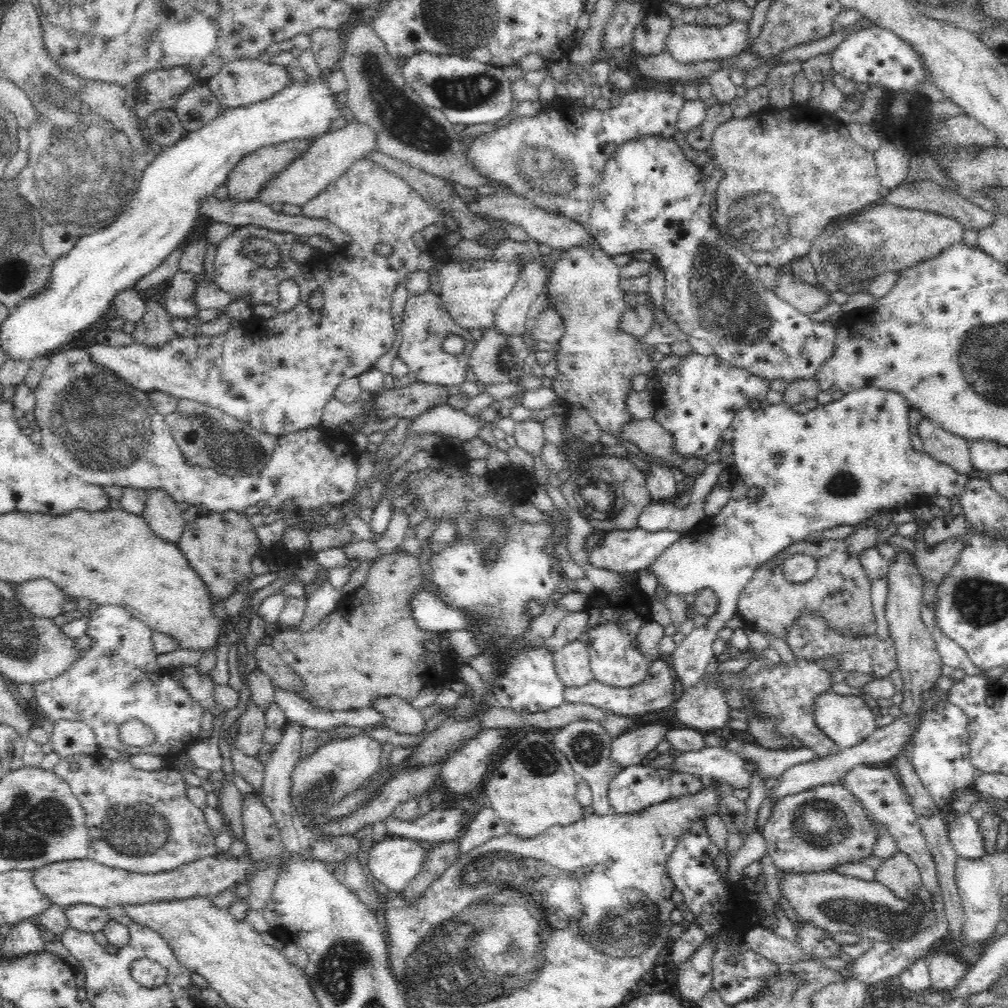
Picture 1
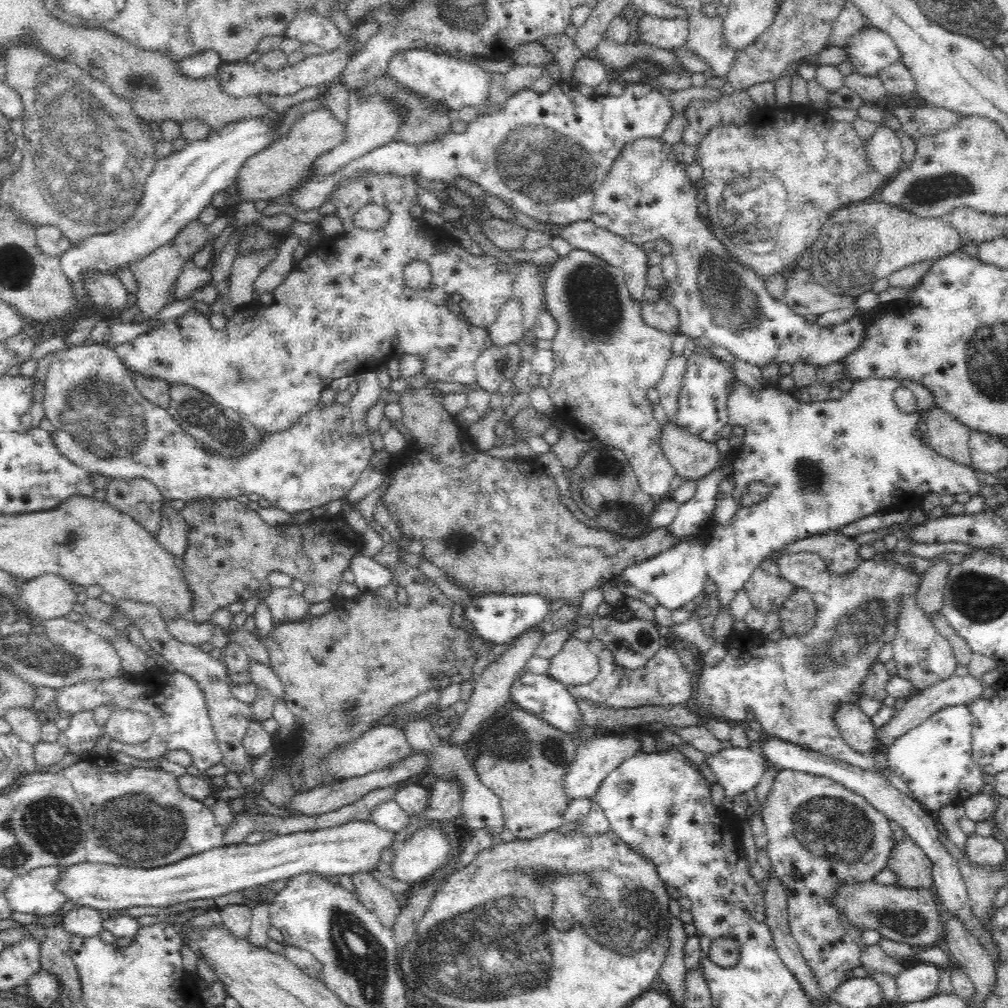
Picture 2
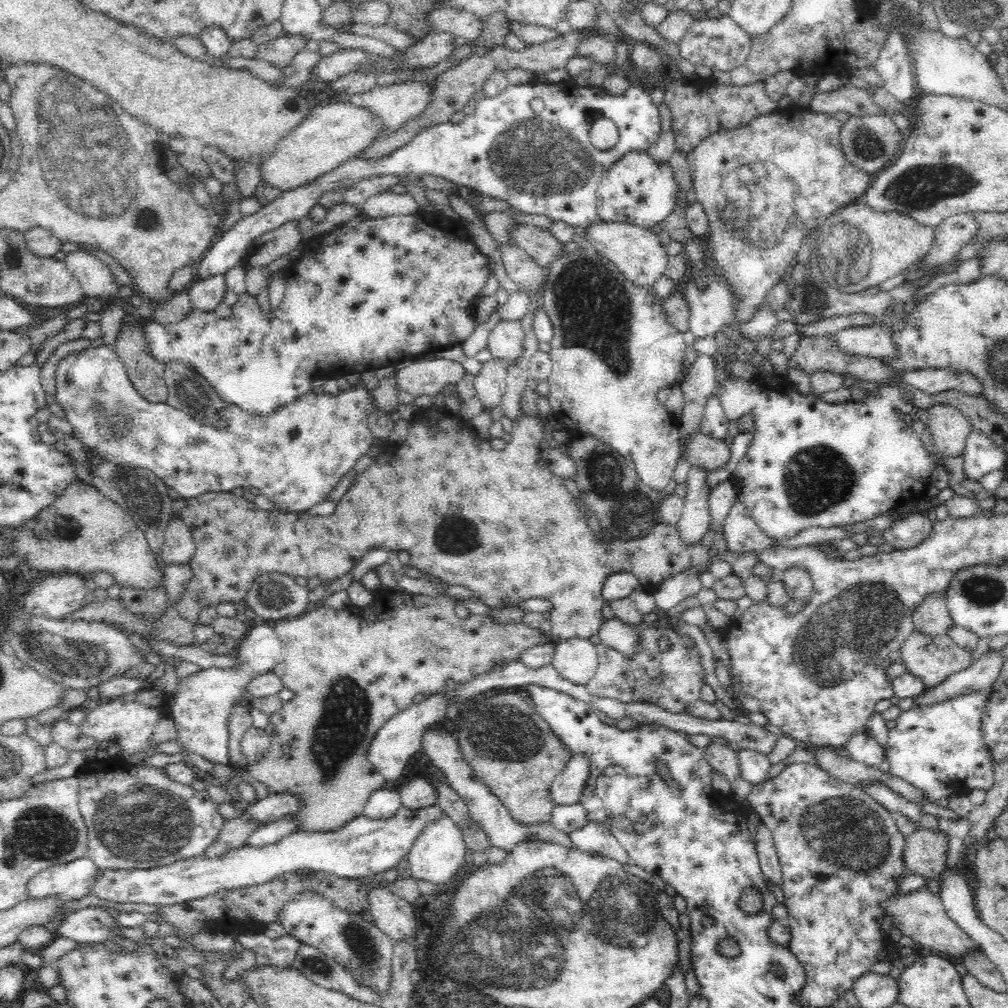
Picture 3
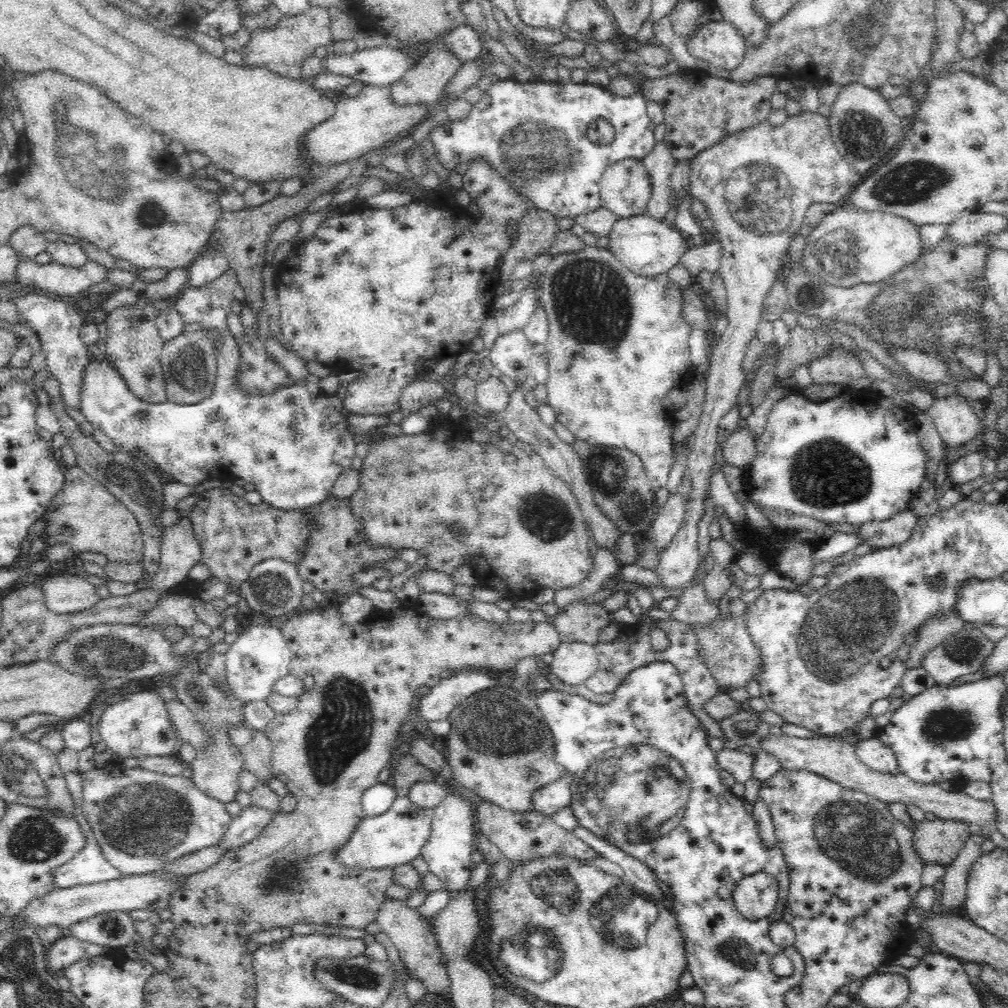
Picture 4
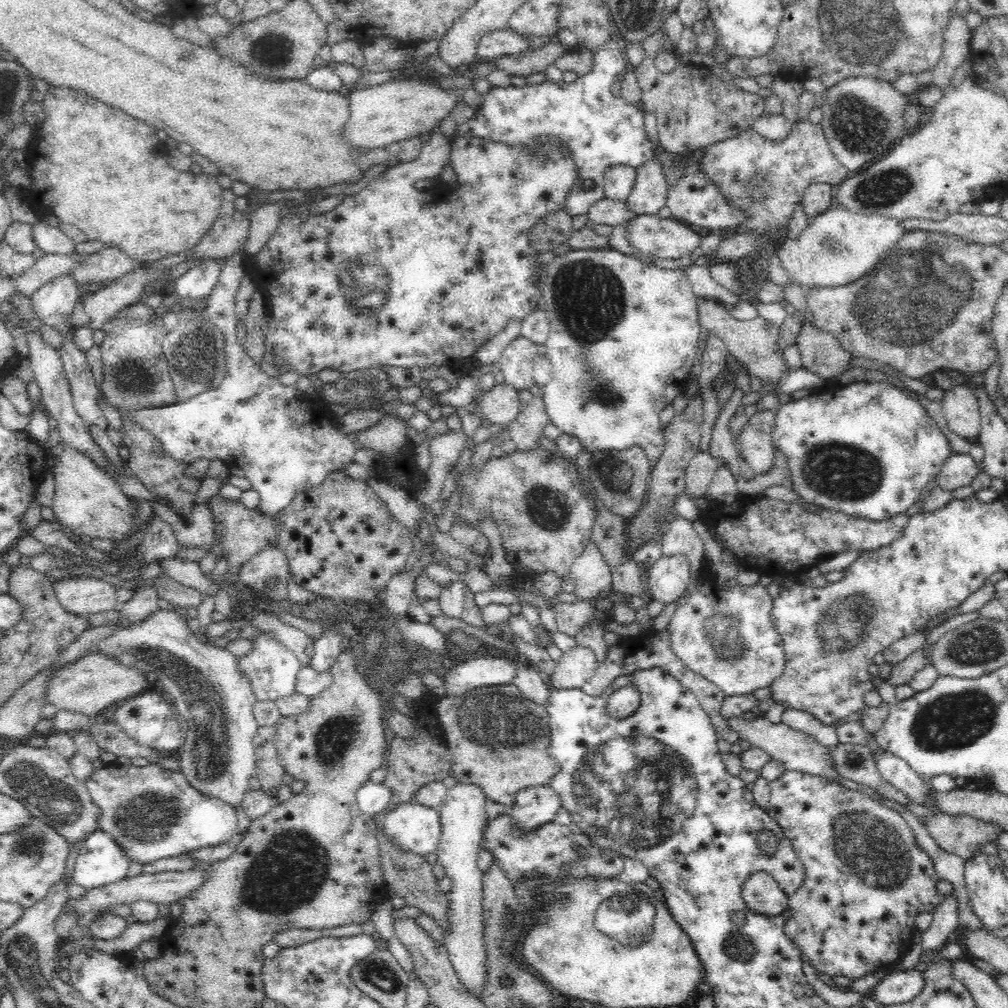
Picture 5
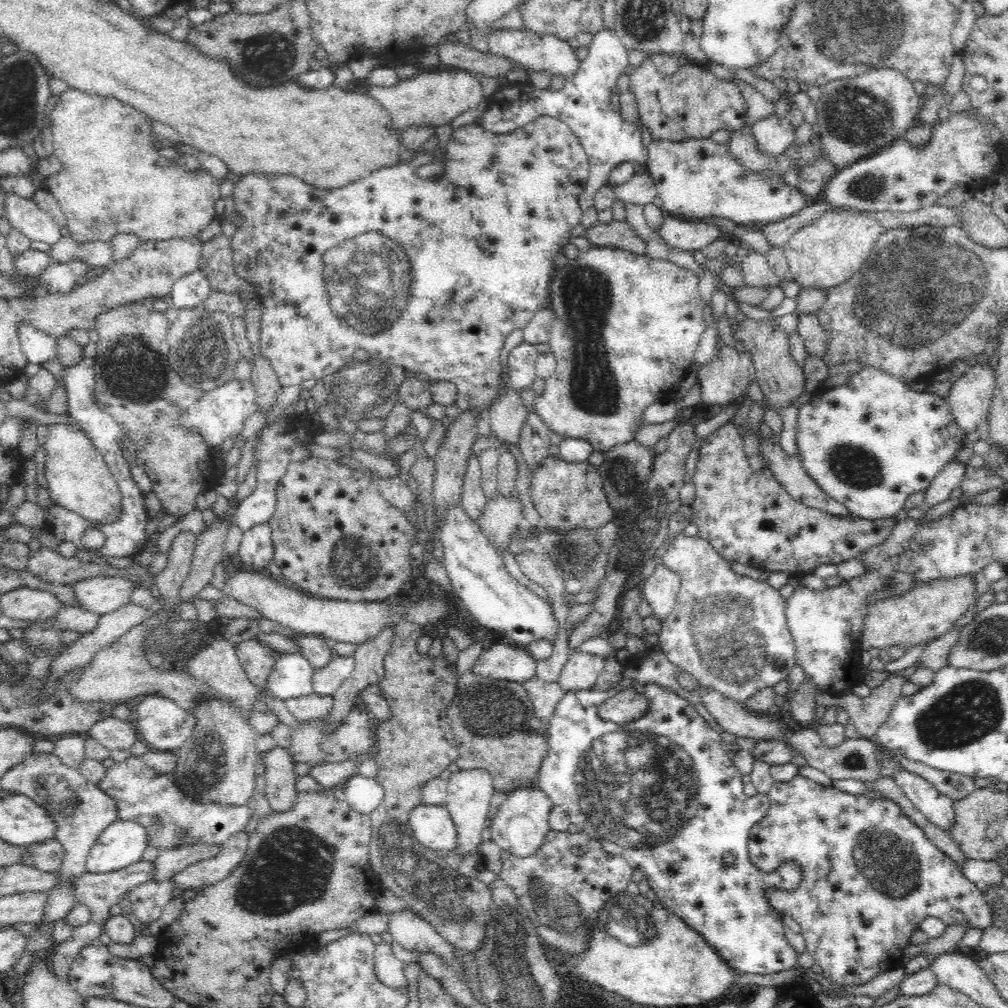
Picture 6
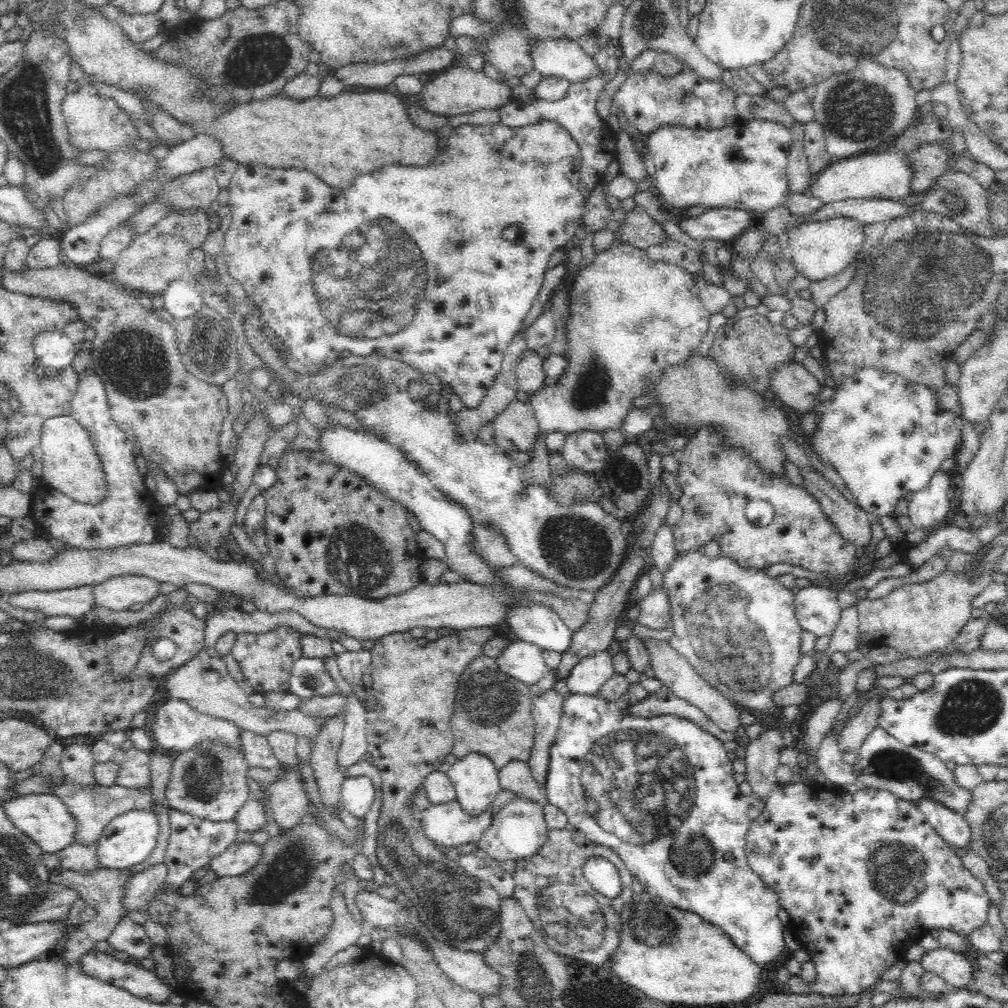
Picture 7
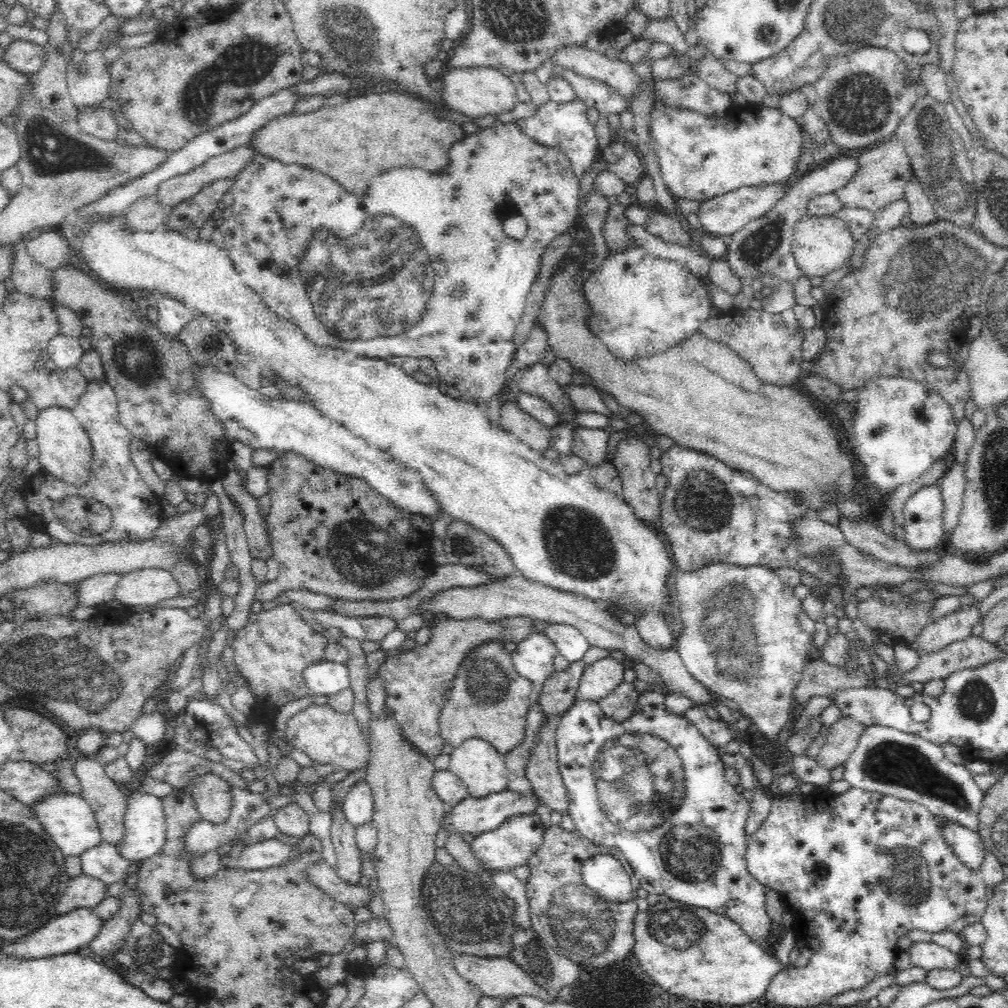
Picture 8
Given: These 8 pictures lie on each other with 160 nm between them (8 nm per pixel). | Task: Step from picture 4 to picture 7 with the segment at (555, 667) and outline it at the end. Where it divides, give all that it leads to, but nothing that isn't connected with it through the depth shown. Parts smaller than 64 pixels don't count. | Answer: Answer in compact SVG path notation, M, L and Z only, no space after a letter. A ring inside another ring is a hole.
M606 650L582 658L569 670L565 682L571 694L598 694L602 685L614 674L616 673L614 672L614 665L612 665L612 650Z

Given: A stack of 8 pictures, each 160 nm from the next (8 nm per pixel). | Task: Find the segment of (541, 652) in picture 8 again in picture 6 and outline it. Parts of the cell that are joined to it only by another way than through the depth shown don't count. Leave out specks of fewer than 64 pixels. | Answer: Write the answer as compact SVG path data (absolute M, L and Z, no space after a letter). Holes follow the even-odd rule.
M505 640L488 642L488 646L472 664L471 671L492 680L526 682L536 675L537 659L524 649Z

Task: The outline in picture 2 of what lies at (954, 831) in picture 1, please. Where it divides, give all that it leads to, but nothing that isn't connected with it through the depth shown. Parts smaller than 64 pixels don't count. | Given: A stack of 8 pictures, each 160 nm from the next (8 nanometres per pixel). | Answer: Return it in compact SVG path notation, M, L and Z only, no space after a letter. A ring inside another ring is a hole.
M973 833L966 837L964 844L965 856L973 865L994 866L1005 861L1006 845L995 840L991 836L981 836L978 833Z

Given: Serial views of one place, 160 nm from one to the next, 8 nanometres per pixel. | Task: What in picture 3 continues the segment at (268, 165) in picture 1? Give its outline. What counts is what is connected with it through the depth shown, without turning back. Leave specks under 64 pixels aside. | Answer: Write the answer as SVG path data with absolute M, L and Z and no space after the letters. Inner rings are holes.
M336 100L336 103L316 105L306 115L306 118L295 129L292 129L286 136L283 136L276 146L275 152L272 152L270 158L264 162L259 162L261 174L261 188L265 184L270 184L274 188L287 191L293 188L305 185L317 179L319 176L336 169L340 164L348 162L350 158L362 154L372 141L378 140L379 132L384 128L382 119L368 110L366 106L354 106L350 102Z

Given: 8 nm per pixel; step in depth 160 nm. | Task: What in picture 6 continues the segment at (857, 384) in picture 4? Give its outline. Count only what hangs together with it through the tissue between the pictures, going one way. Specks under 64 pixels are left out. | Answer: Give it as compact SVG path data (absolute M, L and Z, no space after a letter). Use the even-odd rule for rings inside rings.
M808 312L795 319L797 332L805 344L805 350L810 356L823 358L828 350L829 334L820 324L816 313Z

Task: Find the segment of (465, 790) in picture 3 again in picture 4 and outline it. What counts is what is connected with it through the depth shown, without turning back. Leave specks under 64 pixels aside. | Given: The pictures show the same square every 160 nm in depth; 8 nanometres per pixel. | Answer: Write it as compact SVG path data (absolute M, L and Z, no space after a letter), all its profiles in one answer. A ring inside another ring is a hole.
M482 799L475 808L475 826L514 865L521 865L522 863L556 853L564 853L568 857L577 859L599 856L594 848L582 842L573 831L564 830L554 822L553 817L542 815L542 813L534 810L515 813L504 810L486 799Z

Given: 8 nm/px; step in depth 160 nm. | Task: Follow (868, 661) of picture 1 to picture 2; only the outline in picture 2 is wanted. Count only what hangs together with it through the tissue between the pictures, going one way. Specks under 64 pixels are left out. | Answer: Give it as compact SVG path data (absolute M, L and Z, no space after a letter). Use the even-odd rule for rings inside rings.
M798 586L779 611L782 635L800 637L816 627L816 603L813 594Z

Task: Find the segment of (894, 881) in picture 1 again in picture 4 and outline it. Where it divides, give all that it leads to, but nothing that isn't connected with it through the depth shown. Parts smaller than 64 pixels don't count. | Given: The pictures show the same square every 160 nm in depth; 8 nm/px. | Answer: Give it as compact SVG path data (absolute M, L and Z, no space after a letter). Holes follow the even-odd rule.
M924 820L916 825L913 845L924 865L949 865L970 835L968 825L962 821Z

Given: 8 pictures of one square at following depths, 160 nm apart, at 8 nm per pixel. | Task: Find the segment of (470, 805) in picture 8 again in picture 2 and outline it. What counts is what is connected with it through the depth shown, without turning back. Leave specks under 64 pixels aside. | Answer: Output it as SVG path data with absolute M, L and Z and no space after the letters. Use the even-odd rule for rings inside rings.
M437 779L431 791L429 804L420 814L425 820L454 820L462 808L462 785L456 779ZM346 822L342 826L324 828L324 830L308 830L308 832L296 832L284 836L270 836L259 844L249 845L246 843L223 845L206 852L200 852L188 858L166 866L136 868L117 867L114 865L100 865L93 862L81 862L63 868L57 878L57 889L63 892L66 900L72 900L73 904L94 908L104 911L120 911L132 906L172 906L188 900L204 900L204 898L216 898L229 892L254 888L282 880L292 878L302 873L318 873L325 876L337 876L338 874L354 874L359 872L369 873L376 869L380 861L380 852L384 848L393 847L392 840L399 832L382 830L376 823Z

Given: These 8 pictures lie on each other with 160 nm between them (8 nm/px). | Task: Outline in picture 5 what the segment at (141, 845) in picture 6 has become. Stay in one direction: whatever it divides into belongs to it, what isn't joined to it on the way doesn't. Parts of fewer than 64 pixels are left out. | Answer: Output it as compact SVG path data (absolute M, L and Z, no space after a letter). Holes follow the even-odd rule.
M98 829L90 833L79 848L71 879L80 891L85 888L96 888L122 880L128 874L128 866L130 866L130 861L123 853L123 848L111 837L111 834Z

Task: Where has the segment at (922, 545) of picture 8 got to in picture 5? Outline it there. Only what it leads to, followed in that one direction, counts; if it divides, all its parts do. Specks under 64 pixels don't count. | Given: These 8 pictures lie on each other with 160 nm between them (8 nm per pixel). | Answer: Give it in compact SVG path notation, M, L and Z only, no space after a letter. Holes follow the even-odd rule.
M954 452L944 461L936 475L937 486L946 491L968 486L979 472L981 471L972 456Z

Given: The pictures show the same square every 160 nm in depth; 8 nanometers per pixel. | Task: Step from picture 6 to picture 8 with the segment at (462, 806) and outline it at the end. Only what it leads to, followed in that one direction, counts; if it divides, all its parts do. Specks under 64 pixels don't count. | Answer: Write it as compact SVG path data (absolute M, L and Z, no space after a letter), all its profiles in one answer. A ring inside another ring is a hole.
M468 738L457 746L450 754L448 771L468 787L468 794L472 798L484 798L488 794L500 792L507 788L510 779L508 767L504 762L504 754L500 754L489 742L483 738Z

